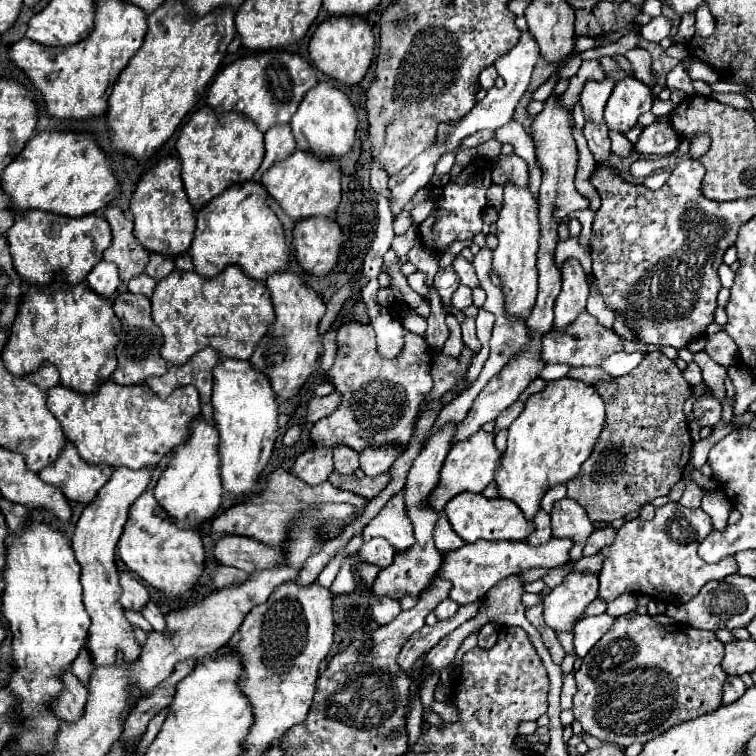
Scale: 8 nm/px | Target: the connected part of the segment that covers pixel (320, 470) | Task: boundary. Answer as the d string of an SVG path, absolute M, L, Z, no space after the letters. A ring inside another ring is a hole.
M310 447L306 453L302 453L296 459L292 467L292 473L308 485L324 483L332 471L334 471L332 451L320 449L320 447Z

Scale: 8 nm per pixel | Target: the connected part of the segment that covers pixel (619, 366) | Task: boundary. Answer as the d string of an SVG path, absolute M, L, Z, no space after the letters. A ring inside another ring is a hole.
M620 351L616 355L610 355L600 367L606 369L608 373L612 373L614 377L620 377L620 375L628 375L634 367L638 367L642 363L642 359L648 355L648 351L634 351L634 353L626 353L626 351Z

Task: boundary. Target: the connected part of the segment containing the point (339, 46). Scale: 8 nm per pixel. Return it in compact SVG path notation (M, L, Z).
M328 17L324 23L320 23L316 33L312 35L308 51L310 51L312 63L324 75L344 85L358 85L366 77L372 65L374 35L364 17Z

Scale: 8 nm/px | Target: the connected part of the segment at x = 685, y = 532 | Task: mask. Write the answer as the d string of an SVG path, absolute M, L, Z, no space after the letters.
M666 503L656 509L652 521L626 521L610 547L602 549L606 561L600 571L602 601L612 601L622 593L642 593L668 605L682 605L696 597L708 581L720 581L736 573L736 559L722 559L720 563L706 563L698 557L698 545L710 535L712 519L702 509L688 509L680 503Z

